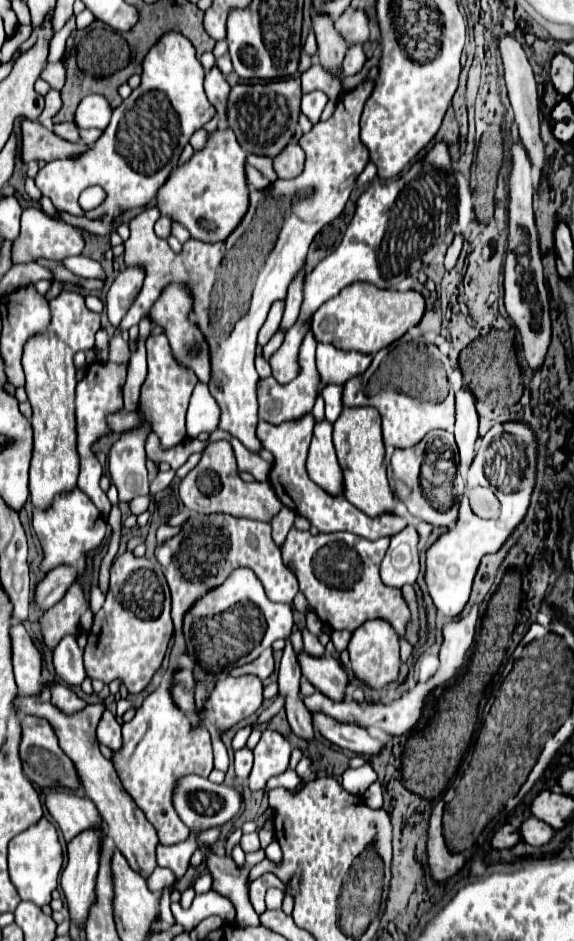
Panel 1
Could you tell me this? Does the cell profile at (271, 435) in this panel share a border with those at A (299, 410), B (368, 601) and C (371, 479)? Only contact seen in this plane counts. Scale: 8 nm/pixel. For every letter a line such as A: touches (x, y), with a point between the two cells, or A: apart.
A: touches (286, 421)
B: touches (342, 531)
C: touches (361, 510)

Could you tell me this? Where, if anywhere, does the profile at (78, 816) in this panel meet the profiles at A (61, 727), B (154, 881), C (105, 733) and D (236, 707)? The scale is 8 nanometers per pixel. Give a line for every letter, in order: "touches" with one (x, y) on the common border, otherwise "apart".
A: touches (96, 808)
B: apart
C: apart
D: apart

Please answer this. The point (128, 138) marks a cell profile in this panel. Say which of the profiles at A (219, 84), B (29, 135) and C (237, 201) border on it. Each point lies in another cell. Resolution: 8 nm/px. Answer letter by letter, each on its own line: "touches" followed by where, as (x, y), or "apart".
A: touches (206, 95)
B: touches (69, 156)
C: touches (163, 182)

